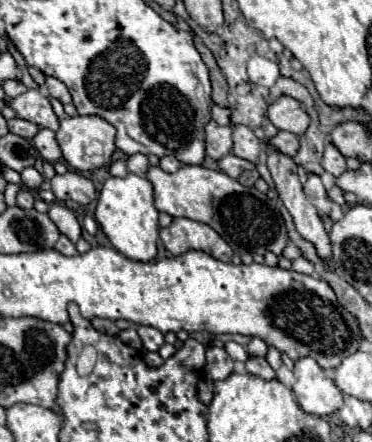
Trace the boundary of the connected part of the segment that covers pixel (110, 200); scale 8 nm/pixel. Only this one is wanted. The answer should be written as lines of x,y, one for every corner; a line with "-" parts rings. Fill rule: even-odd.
129,172
125,178
111,176
103,184
103,190
99,194
95,218
101,226
101,232
123,256
139,262
149,262
157,256
159,212
153,206
153,184
147,178
137,176
133,172

